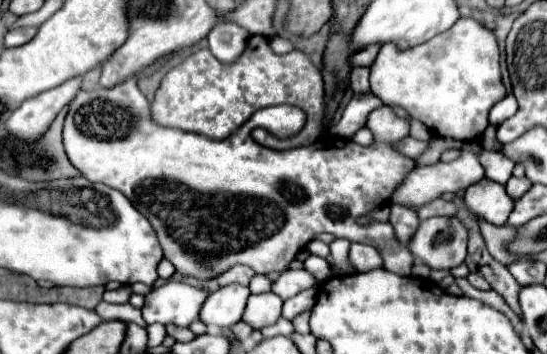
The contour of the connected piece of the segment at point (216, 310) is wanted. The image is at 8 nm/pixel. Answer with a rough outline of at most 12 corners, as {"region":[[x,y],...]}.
{"region":[[227,285],[207,295],[199,319],[231,327],[241,321],[249,289]]}

